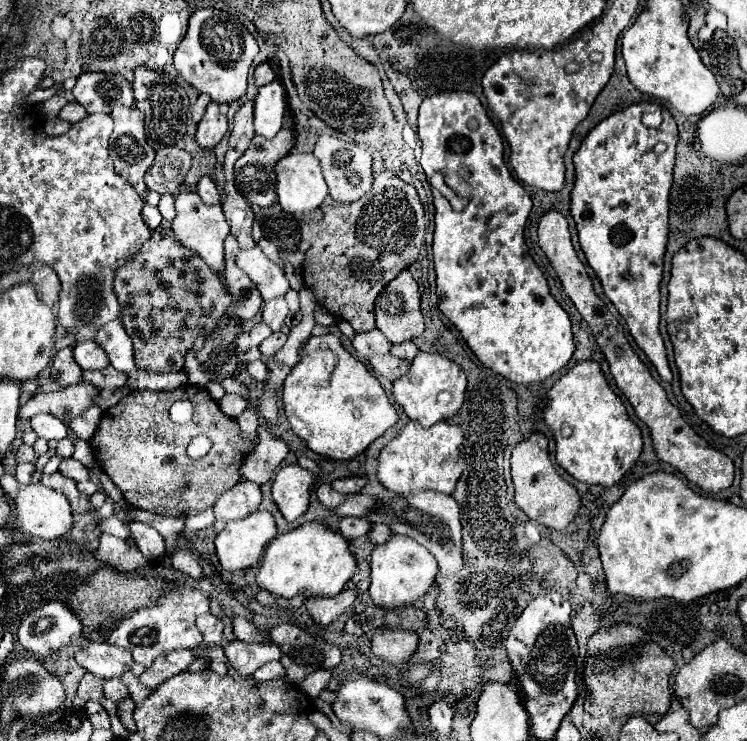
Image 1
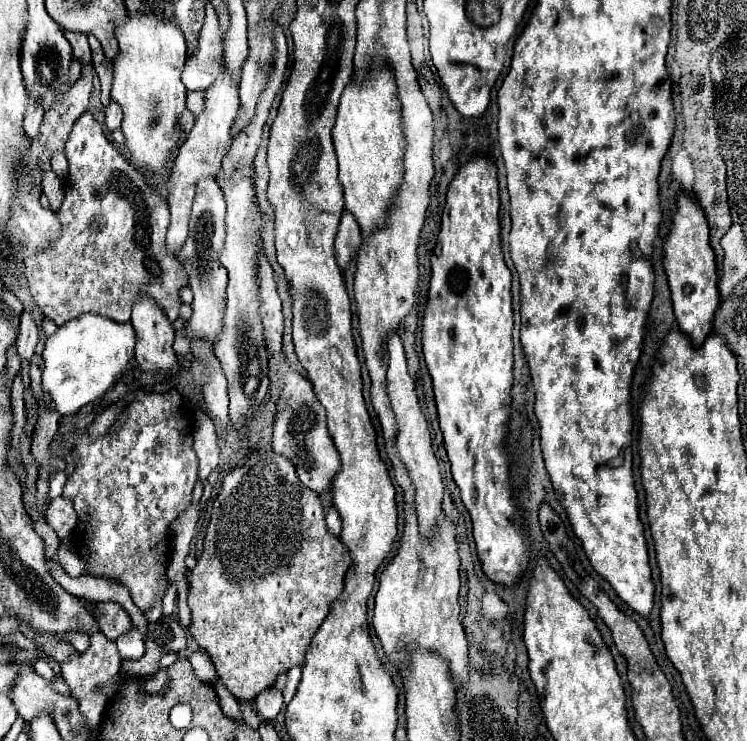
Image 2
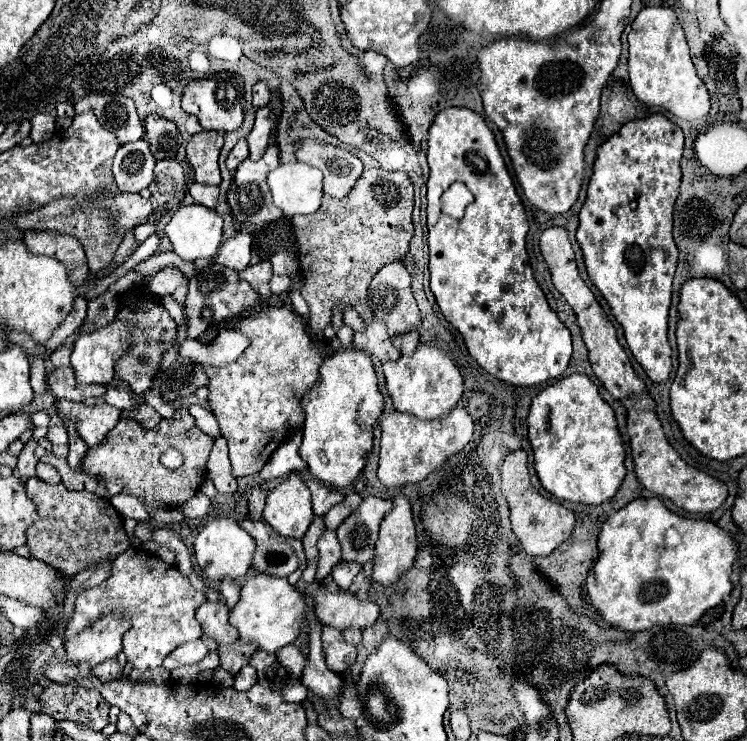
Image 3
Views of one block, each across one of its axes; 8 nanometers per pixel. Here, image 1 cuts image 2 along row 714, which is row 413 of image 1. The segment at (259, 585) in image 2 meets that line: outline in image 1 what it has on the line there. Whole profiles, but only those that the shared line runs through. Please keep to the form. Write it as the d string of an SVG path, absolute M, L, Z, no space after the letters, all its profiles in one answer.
M224 394L224 398L218 402L222 410L226 410L228 416L236 418L240 416L240 412L244 412L244 408L248 408L248 400L246 398L240 398L236 394Z

